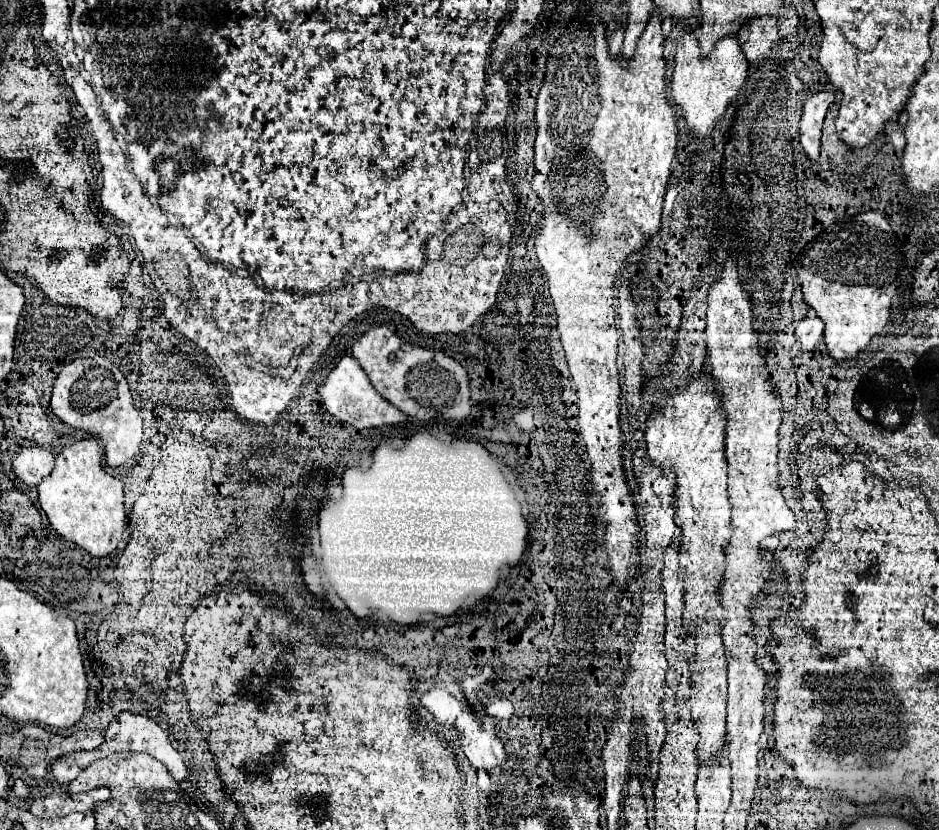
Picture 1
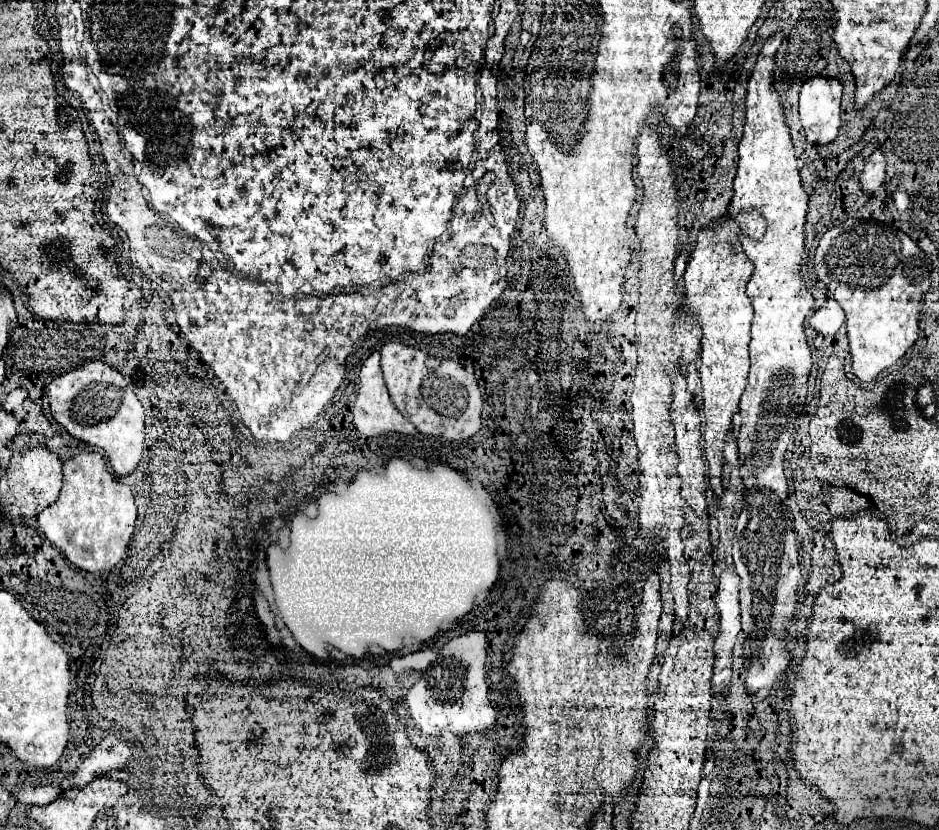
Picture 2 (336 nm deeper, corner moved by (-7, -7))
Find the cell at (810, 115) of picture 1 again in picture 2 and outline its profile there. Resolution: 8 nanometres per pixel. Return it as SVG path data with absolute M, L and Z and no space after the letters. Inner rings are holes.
M812 77L800 89L800 121L808 143L828 145L840 127L842 85L838 79Z

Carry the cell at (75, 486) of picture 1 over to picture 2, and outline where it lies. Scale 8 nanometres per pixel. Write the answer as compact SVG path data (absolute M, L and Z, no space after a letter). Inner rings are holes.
M78 453L68 461L64 461L64 485L60 497L56 499L54 505L46 507L38 515L38 527L44 531L46 539L58 551L62 551L74 567L84 571L108 571L124 557L136 527L136 505L132 491L128 485L112 477L102 453Z

